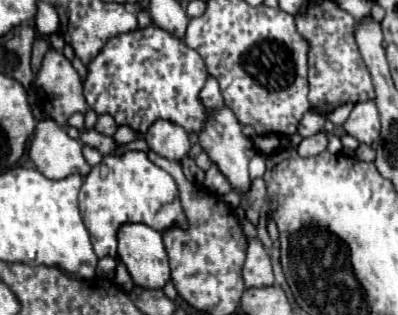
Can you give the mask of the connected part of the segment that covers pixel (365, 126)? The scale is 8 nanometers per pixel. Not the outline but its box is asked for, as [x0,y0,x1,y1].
[342,101,380,145]

